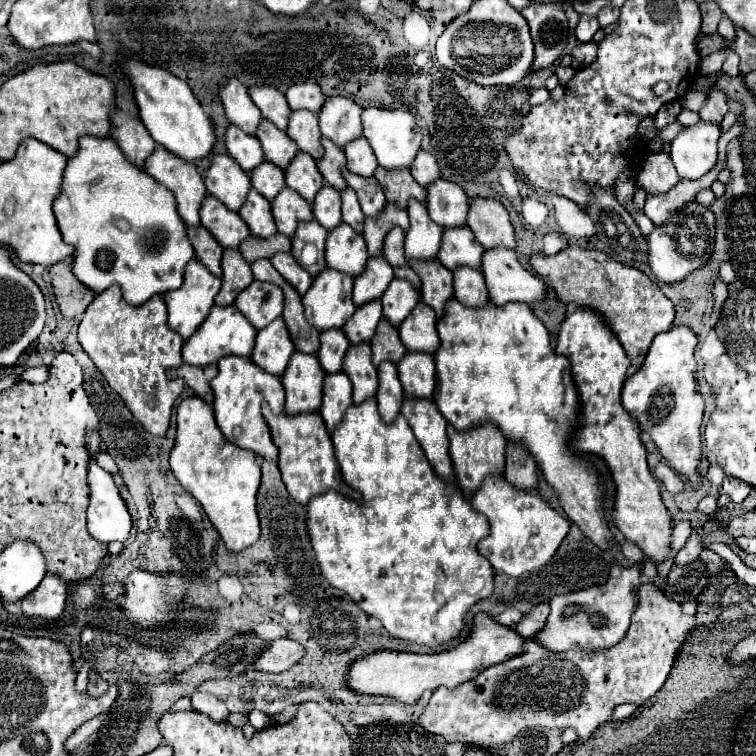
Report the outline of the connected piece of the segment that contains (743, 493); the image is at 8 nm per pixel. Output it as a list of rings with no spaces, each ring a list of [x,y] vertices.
[[[724,478],[724,482],[722,482],[722,486],[718,488],[718,494],[720,496],[730,496],[730,500],[732,502],[742,502],[748,494],[750,494],[750,490],[752,490],[752,486],[748,486],[748,484],[744,484],[742,480],[736,480],[736,478]]]

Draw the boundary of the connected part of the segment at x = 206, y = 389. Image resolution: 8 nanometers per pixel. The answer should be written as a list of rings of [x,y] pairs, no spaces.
[[[182,364],[180,368],[176,368],[176,374],[182,376],[186,380],[186,384],[202,400],[206,400],[208,404],[212,404],[212,400],[214,400],[214,394],[212,394],[212,388],[210,388],[210,380],[216,376],[216,372],[218,372],[216,364],[210,364],[206,368],[196,368],[196,366],[190,366],[190,364]]]

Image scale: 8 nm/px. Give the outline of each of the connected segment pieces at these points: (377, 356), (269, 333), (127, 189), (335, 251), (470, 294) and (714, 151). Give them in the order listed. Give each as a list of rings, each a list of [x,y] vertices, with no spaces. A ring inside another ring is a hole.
[[[382,318],[374,338],[370,340],[372,346],[372,360],[378,366],[382,360],[390,360],[390,362],[400,362],[400,358],[406,354],[406,348],[398,336],[398,330],[386,320]]]
[[[282,318],[272,320],[266,328],[258,330],[252,360],[274,376],[282,376],[286,364],[294,352],[294,344]]]
[[[82,136],[78,144],[78,152],[66,160],[60,194],[54,200],[54,216],[58,220],[62,238],[64,242],[74,246],[74,276],[96,294],[110,288],[112,284],[118,284],[128,304],[134,306],[144,304],[154,294],[166,294],[180,288],[184,266],[194,258],[194,248],[188,240],[186,224],[176,212],[176,198],[172,196],[172,192],[152,176],[148,176],[142,168],[134,168],[112,138]],[[116,220],[126,220],[130,224],[130,230],[122,232],[114,224]]]
[[[338,224],[326,238],[326,266],[358,276],[368,260],[366,242],[362,234],[352,232],[348,224]]]
[[[456,268],[454,270],[454,296],[466,306],[482,306],[488,300],[488,290],[484,284],[482,272],[474,268]]]
[[[698,122],[696,126],[684,128],[674,140],[670,158],[676,172],[684,180],[698,180],[716,166],[718,160],[718,138],[720,126]]]

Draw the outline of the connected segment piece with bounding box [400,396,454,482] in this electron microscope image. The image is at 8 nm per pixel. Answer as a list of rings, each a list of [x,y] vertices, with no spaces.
[[[404,396],[400,412],[412,426],[414,436],[420,442],[436,474],[454,482],[452,462],[448,456],[448,438],[446,438],[448,422],[440,414],[438,406],[432,400],[416,400],[414,396]]]

